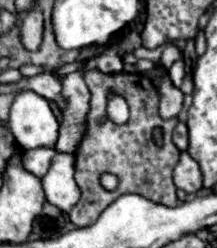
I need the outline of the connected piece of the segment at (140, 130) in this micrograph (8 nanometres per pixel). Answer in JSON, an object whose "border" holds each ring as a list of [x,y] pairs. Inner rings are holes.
{"border":[[[100,70],[84,72],[84,80],[92,92],[90,112],[88,112],[88,132],[76,152],[76,182],[82,190],[78,204],[70,210],[70,220],[76,226],[90,226],[118,196],[122,194],[146,194],[148,200],[176,206],[176,186],[172,182],[172,170],[178,164],[180,150],[172,142],[172,130],[178,124],[178,118],[162,120],[158,114],[158,90],[154,84],[134,72],[116,72],[104,74]],[[116,90],[122,94],[130,106],[130,120],[122,126],[114,124],[106,116],[106,98],[108,92]],[[110,172],[118,176],[120,184],[114,192],[108,192],[100,184],[100,176]]]}

